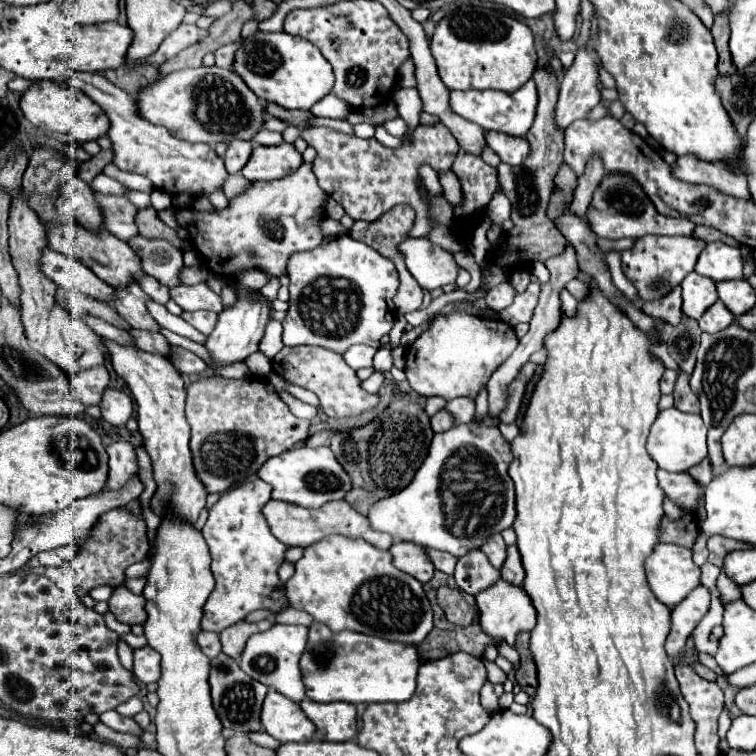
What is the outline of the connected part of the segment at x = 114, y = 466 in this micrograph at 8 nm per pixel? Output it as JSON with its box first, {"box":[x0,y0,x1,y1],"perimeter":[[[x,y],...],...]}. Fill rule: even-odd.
{"box":[107,441,137,489],"perimeter":[[[115,441],[107,445],[109,453],[109,489],[119,489],[135,471],[137,471],[137,457],[133,445],[129,441]]]}

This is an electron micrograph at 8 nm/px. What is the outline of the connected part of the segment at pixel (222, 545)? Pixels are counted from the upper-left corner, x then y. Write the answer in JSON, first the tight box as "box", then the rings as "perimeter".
{"box":[201,479,289,633],"perimeter":[[[257,479],[227,489],[227,493],[221,493],[221,499],[209,509],[209,517],[201,533],[207,539],[213,557],[211,569],[215,577],[215,589],[203,607],[202,630],[221,633],[229,625],[245,619],[251,611],[267,609],[277,615],[289,607],[285,585],[277,575],[289,547],[269,531],[269,525],[261,515],[261,507],[269,499],[271,487]]]}

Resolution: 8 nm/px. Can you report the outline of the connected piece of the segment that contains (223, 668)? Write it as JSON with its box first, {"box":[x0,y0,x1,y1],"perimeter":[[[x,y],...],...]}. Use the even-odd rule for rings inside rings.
{"box":[211,653,267,733],"perimeter":[[[219,653],[215,659],[211,659],[211,697],[213,697],[213,707],[217,711],[217,717],[221,719],[223,727],[231,727],[237,733],[249,733],[249,731],[261,731],[261,703],[265,699],[267,687],[253,677],[247,677],[243,669],[239,669],[239,663],[225,653]]]}

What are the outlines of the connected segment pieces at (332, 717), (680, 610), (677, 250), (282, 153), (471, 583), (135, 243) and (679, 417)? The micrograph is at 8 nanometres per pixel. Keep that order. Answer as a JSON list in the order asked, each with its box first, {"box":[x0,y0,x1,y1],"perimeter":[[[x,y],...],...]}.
[{"box":[303,699,357,741],"perimeter":[[[303,699],[303,713],[315,723],[319,741],[351,741],[357,735],[357,715],[351,703],[317,703]]]},{"box":[665,585,711,659],"perimeter":[[[699,585],[679,605],[673,607],[673,611],[671,611],[673,627],[671,627],[671,633],[665,643],[667,655],[671,659],[683,653],[689,633],[697,627],[697,623],[709,611],[709,603],[711,603],[711,591],[705,589],[703,585]]]},{"box":[621,235,705,301],"perimeter":[[[647,235],[635,241],[635,245],[621,253],[623,257],[623,273],[635,285],[639,297],[643,301],[661,299],[667,295],[675,285],[683,281],[687,273],[693,271],[699,253],[705,249],[705,241],[697,237],[657,237]]]},{"box":[241,143,301,181],"perimeter":[[[289,143],[277,147],[255,147],[249,163],[241,169],[243,177],[249,181],[275,181],[295,173],[301,165],[301,153],[297,153]]]},{"box":[453,549,501,595],"perimeter":[[[475,549],[457,561],[453,577],[461,591],[469,595],[477,595],[483,589],[495,585],[495,581],[501,579],[501,573],[487,561],[483,551]]]},{"box":[129,237,185,289],"perimeter":[[[135,237],[129,241],[129,247],[141,257],[147,275],[155,277],[159,283],[167,285],[169,289],[181,285],[179,275],[181,269],[185,267],[183,253],[177,247],[173,247],[169,241]]]},{"box":[647,407,707,471],"perimeter":[[[671,407],[657,415],[647,439],[647,453],[665,471],[689,471],[707,457],[705,435],[707,435],[707,427],[703,425],[703,419],[699,415],[683,413]]]}]

